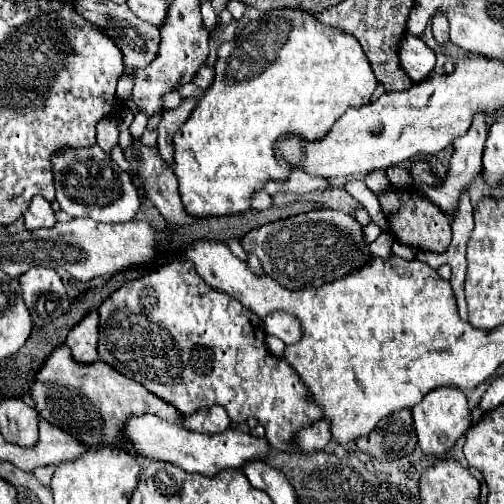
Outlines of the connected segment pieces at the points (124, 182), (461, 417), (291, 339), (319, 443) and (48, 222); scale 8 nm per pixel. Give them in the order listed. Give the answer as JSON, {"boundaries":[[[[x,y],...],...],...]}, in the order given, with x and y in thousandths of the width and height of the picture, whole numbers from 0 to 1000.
{"boundaries":[[[[194,290],[183,294],[135,294],[127,306],[107,313],[107,361],[111,397],[123,417],[147,433],[179,429],[198,440],[254,440],[274,421],[274,377],[250,345],[214,306]]],[[[881,766],[849,778],[833,802],[817,810],[821,821],[821,849],[829,861],[829,881],[845,901],[877,905],[885,893],[901,885],[901,877],[933,849],[937,841],[937,817],[929,806],[929,794],[917,774]]],[[[540,619],[536,627],[524,631],[524,651],[532,663],[552,667],[567,683],[587,683],[599,671],[599,651],[595,635],[567,623],[567,619]]],[[[635,833],[623,845],[591,857],[587,881],[591,881],[591,897],[595,901],[619,901],[619,897],[635,897],[643,893],[643,885],[655,873],[655,841],[651,833]]],[[[71,389],[56,413],[56,421],[48,425],[48,440],[56,456],[75,456],[75,452],[103,452],[111,444],[111,429],[107,417],[99,409],[95,397],[87,397],[83,389]]]]}

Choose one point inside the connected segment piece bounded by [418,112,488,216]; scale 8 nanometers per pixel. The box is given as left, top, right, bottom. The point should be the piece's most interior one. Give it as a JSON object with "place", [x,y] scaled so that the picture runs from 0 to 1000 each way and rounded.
{"place":[925,321]}

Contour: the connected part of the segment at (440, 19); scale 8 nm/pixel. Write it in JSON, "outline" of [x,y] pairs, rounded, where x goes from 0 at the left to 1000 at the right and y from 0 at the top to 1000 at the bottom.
{"outline":[[[865,32],[857,36],[857,67],[861,67],[861,79],[881,91],[893,83],[889,75],[889,40],[881,40],[881,32]]]}

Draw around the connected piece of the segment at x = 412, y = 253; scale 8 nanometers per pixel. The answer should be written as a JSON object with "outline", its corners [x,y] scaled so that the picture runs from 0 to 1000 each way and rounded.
{"outline":[[[784,476],[778,486],[778,502],[784,508],[800,512],[804,516],[817,516],[825,510],[825,496],[815,488],[806,488],[804,484],[792,482],[790,476]]]}

